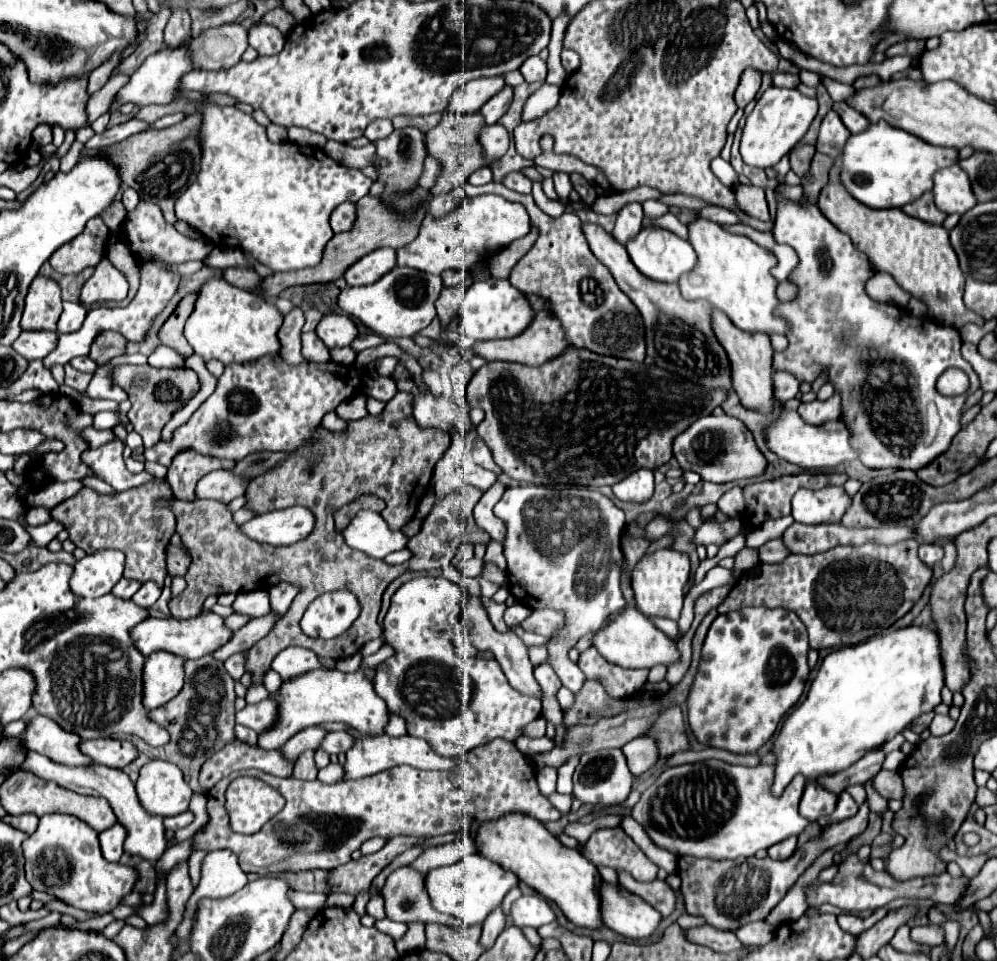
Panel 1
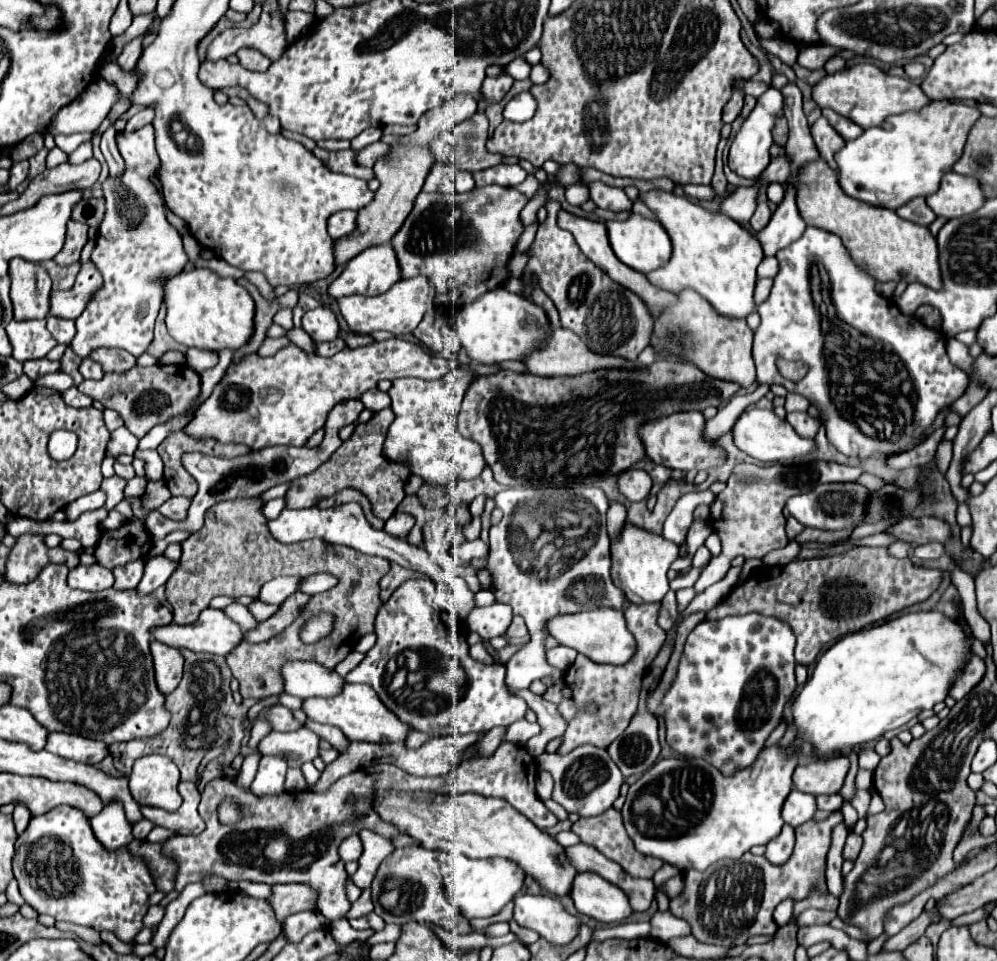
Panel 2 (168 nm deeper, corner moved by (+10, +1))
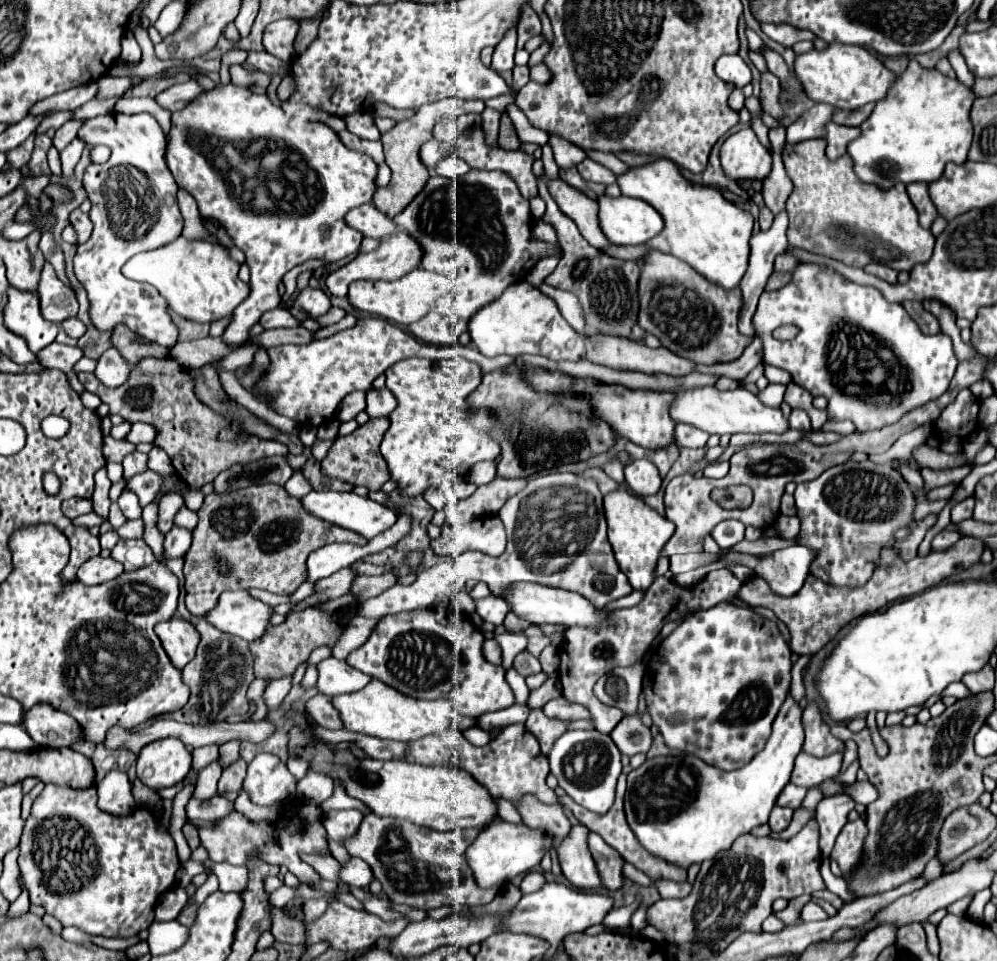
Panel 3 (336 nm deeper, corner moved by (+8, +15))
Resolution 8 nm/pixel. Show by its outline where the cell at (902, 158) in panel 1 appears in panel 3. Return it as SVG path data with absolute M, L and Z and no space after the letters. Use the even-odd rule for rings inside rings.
M911 61L907 71L887 93L887 101L875 105L871 117L863 121L861 135L847 145L853 159L855 175L881 189L891 189L899 183L931 183L943 175L945 163L963 163L973 137L969 111L975 93L959 83L941 75L937 69L923 69Z

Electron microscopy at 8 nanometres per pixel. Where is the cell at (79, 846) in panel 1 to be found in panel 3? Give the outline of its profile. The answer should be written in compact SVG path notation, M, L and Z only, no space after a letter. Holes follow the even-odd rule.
M45 785L35 799L21 835L19 869L35 905L45 907L61 925L75 925L91 935L133 937L153 921L157 897L171 889L179 867L177 849L171 835L161 829L149 809L137 809L131 817L107 817L97 809L97 789L71 789Z

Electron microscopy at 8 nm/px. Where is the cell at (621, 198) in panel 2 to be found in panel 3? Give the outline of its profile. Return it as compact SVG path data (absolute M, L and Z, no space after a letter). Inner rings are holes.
M587 157L587 161L583 161L583 163L577 165L577 171L581 173L581 177L583 177L585 181L603 183L603 185L613 185L613 183L617 183L617 177L615 177L613 171L609 171L607 167L603 167L601 163L597 163L597 161L589 159L589 157Z

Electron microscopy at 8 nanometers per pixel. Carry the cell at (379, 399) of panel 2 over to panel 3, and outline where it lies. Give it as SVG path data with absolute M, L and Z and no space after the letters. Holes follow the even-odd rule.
M387 387L383 389L369 389L367 391L367 413L369 417L387 417L397 405L397 399L391 397Z

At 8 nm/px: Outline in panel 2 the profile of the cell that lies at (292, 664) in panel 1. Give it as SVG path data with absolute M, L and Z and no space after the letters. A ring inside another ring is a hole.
M285 663L283 667L285 693L303 699L309 697L333 697L343 691L345 679L335 671L321 667L319 663Z

